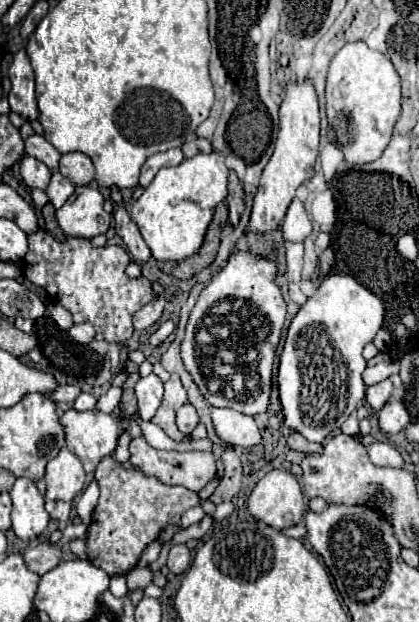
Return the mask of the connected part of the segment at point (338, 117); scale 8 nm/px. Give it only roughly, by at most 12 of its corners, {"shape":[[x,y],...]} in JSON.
{"shape":[[346,43],[326,115],[348,165],[380,159],[400,117],[390,57]]}

